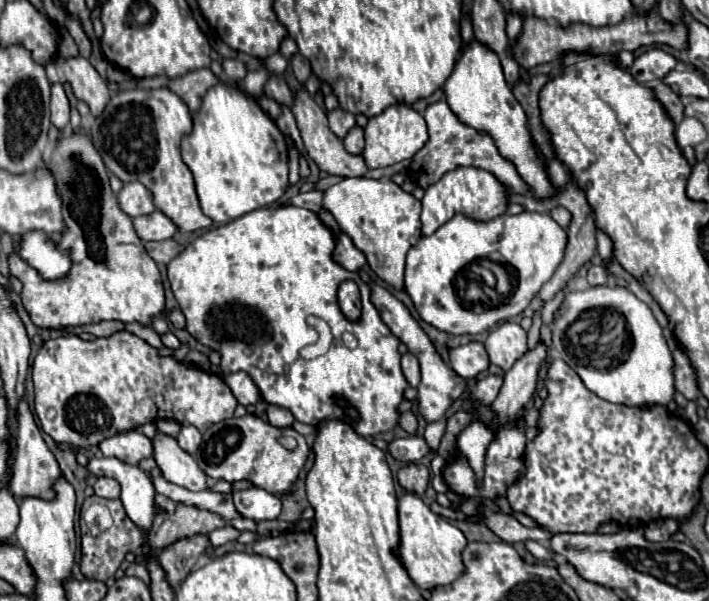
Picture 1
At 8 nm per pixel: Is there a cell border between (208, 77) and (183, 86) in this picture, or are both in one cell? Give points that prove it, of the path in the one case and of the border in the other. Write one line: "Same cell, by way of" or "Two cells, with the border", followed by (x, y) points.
Same cell, by way of (195, 78)

